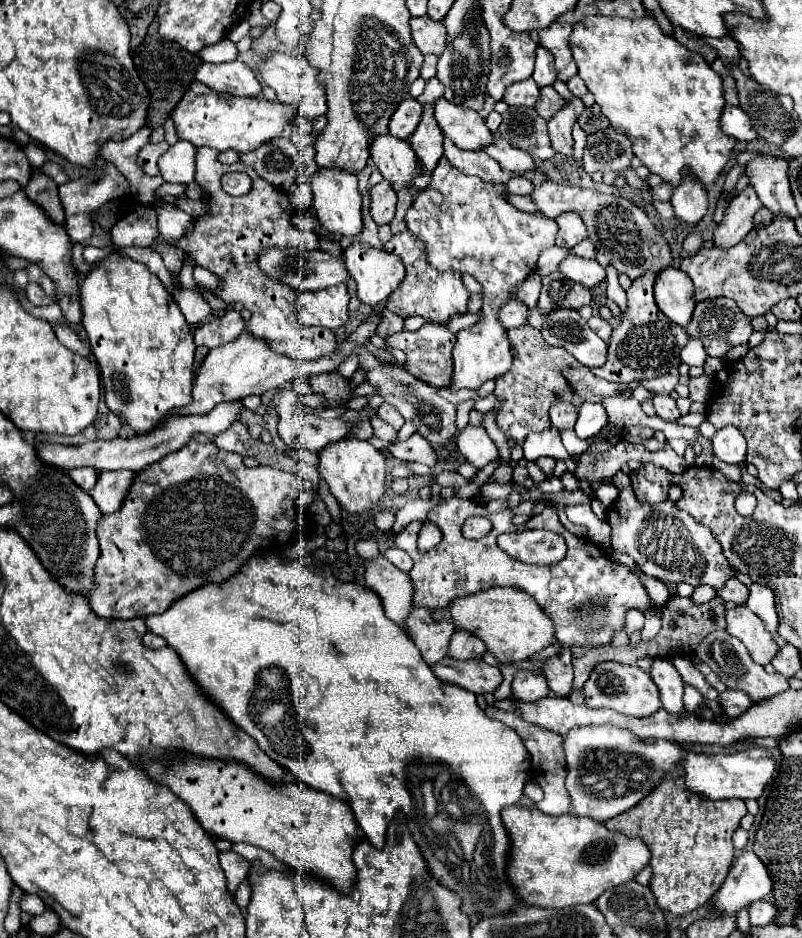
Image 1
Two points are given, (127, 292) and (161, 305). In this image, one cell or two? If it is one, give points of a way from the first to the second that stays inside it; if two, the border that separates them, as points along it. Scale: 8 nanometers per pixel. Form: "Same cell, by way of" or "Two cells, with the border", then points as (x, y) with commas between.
Same cell, by way of (128, 308)

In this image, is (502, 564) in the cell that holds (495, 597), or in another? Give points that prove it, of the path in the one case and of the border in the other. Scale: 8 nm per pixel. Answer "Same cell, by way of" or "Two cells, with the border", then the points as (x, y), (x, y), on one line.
Two cells, with the border (448, 609), (453, 600), (464, 598), (489, 588), (511, 587), (524, 590), (537, 601), (543, 612), (552, 620), (555, 627), (556, 642)

